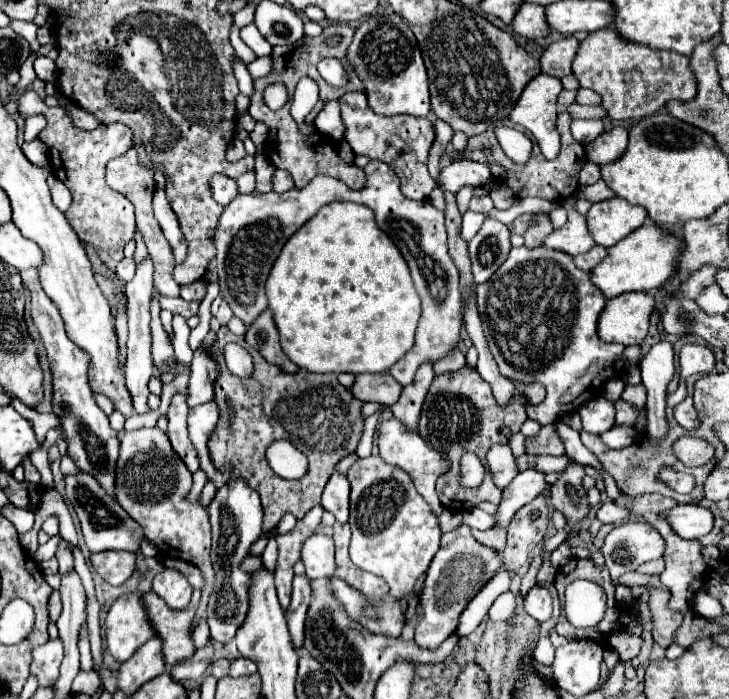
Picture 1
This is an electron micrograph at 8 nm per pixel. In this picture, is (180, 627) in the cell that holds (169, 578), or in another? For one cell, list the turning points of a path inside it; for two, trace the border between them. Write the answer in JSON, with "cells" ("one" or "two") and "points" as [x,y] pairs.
{"cells":"two","points":[[152,590],[164,599],[170,607],[178,610],[188,606],[194,588]]}

